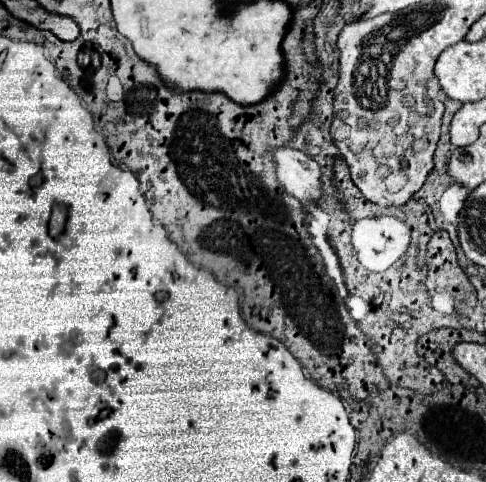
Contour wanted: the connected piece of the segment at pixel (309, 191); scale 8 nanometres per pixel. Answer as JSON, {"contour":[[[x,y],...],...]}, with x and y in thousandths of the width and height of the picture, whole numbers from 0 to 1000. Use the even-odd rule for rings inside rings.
{"contour":[[[576,303],[564,315],[572,378],[584,394],[613,411],[650,419],[658,411],[658,344],[617,311]]]}

